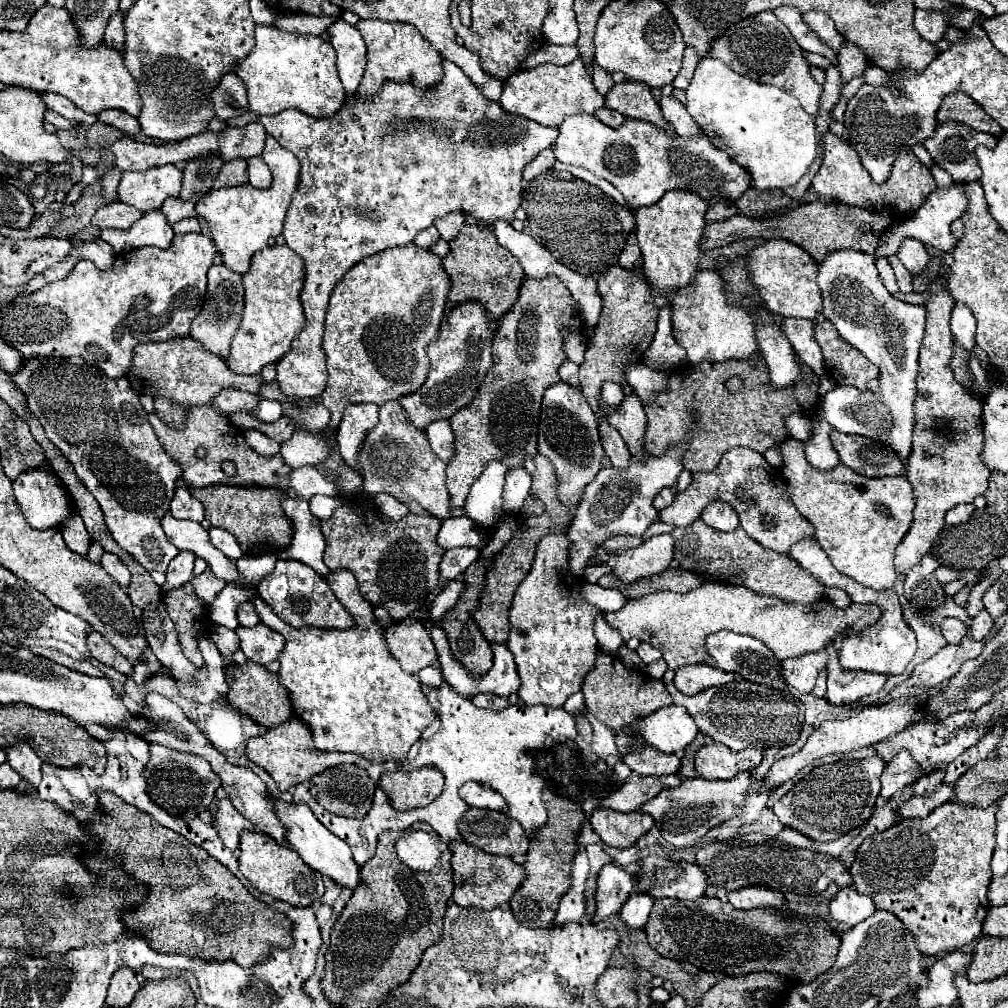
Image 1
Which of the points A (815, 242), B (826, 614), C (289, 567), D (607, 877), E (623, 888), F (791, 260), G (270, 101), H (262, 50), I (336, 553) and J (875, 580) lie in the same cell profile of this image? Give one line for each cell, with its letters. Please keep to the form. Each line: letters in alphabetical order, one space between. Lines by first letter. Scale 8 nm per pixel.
A
B
C
D E
F
G H
I
J

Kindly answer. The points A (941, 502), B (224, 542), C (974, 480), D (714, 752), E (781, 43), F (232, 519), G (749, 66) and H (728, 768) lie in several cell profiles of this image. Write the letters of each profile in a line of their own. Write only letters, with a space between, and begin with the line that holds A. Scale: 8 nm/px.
A C
B
D H
E G
F

